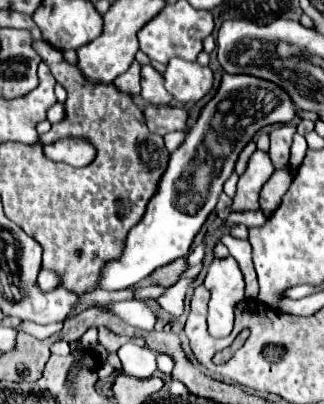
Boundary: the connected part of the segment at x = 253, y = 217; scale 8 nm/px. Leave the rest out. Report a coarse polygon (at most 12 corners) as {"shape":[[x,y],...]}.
{"shape":[[261,210],[231,212],[226,224],[262,226],[267,217]]}

